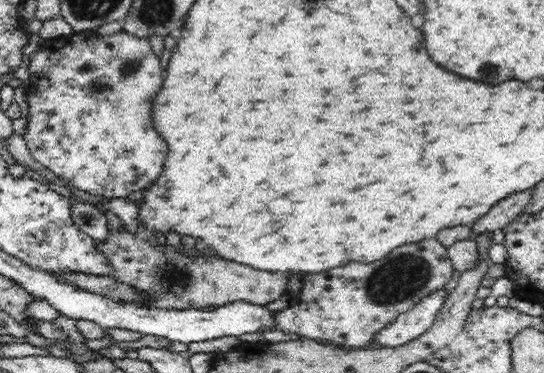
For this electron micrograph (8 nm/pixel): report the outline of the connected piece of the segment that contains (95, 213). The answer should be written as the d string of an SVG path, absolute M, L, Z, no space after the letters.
M71 201L71 216L74 224L96 242L107 241L110 231L104 212L88 202Z

